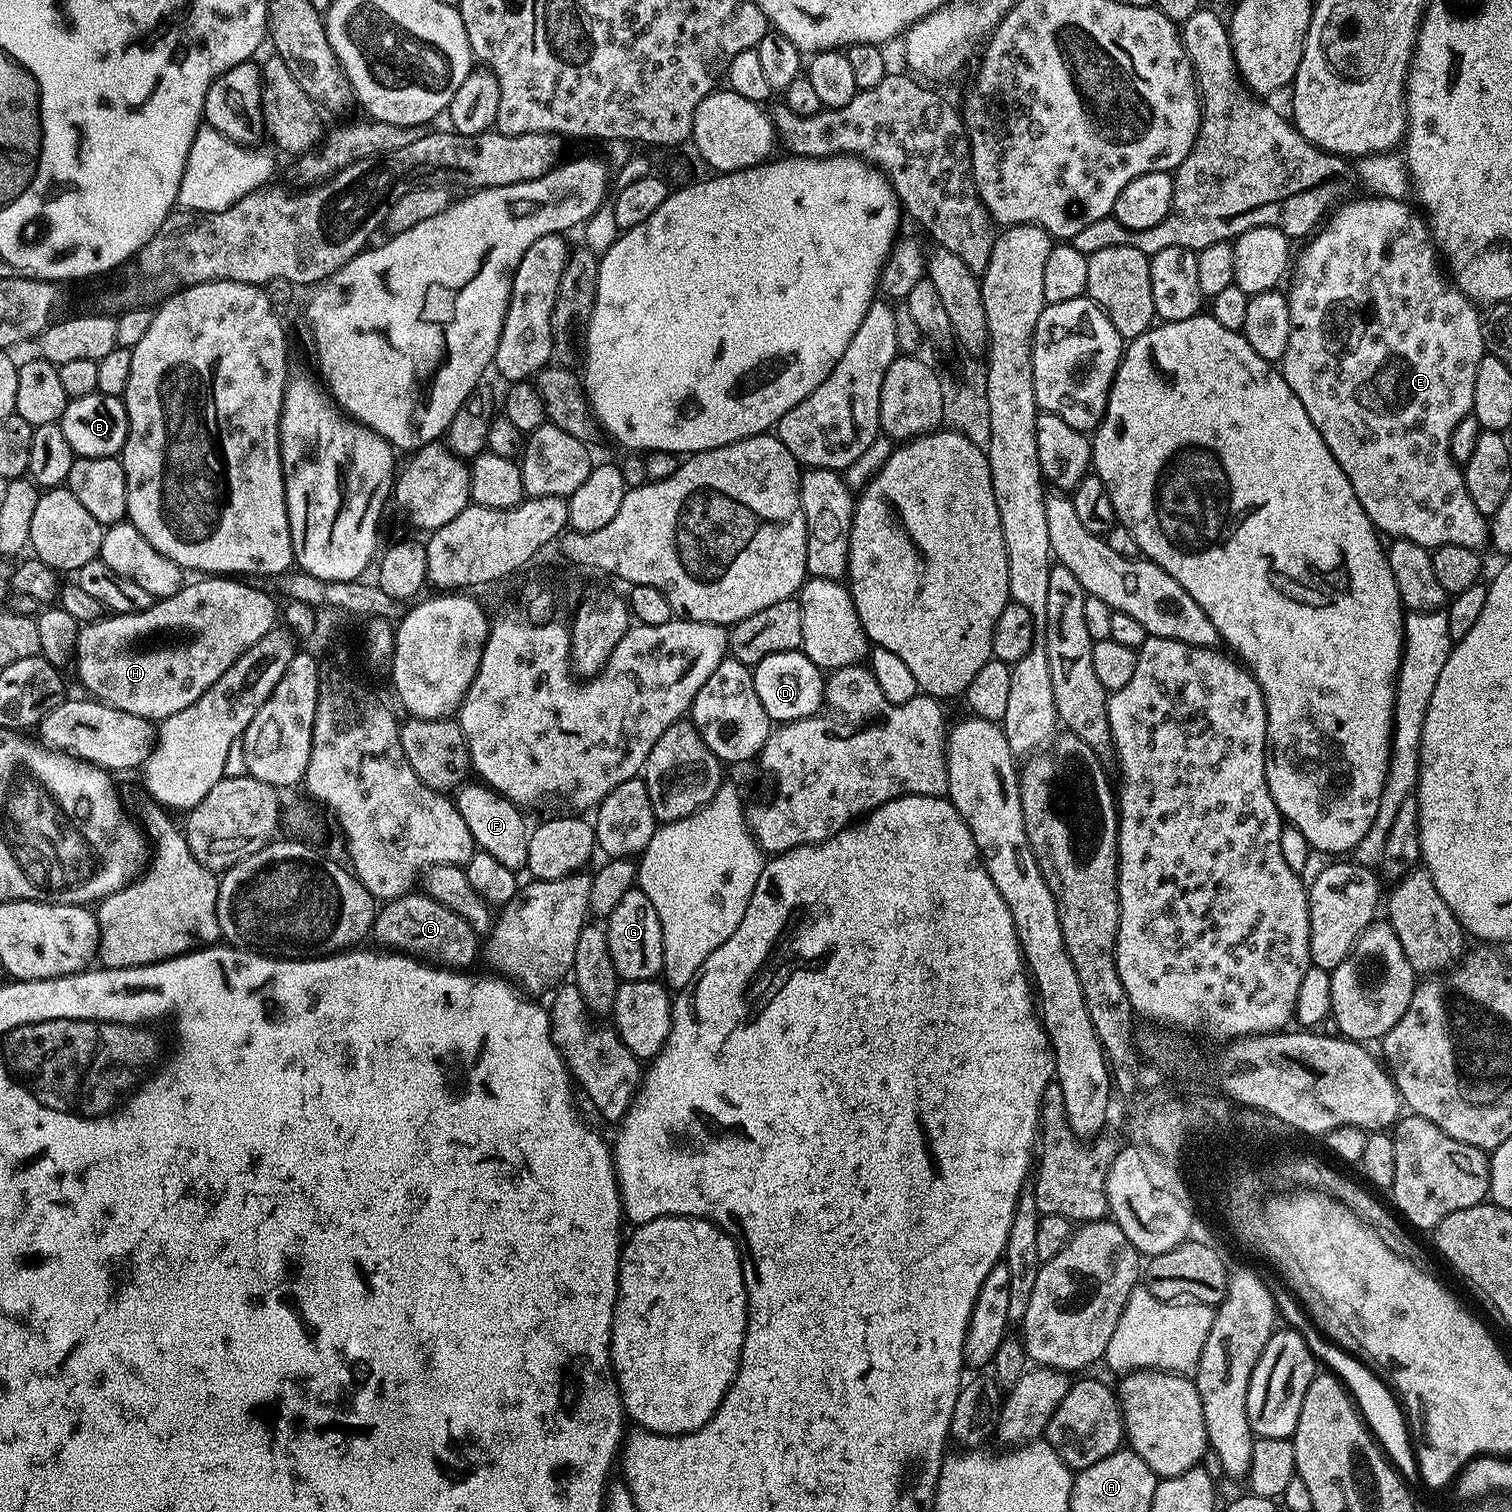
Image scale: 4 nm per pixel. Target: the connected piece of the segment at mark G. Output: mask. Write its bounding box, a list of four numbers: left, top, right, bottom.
[606,886,663,981]

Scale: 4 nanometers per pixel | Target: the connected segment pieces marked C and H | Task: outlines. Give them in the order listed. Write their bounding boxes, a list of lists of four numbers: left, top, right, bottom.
[[371,894,478,970],[74,574,277,722]]

